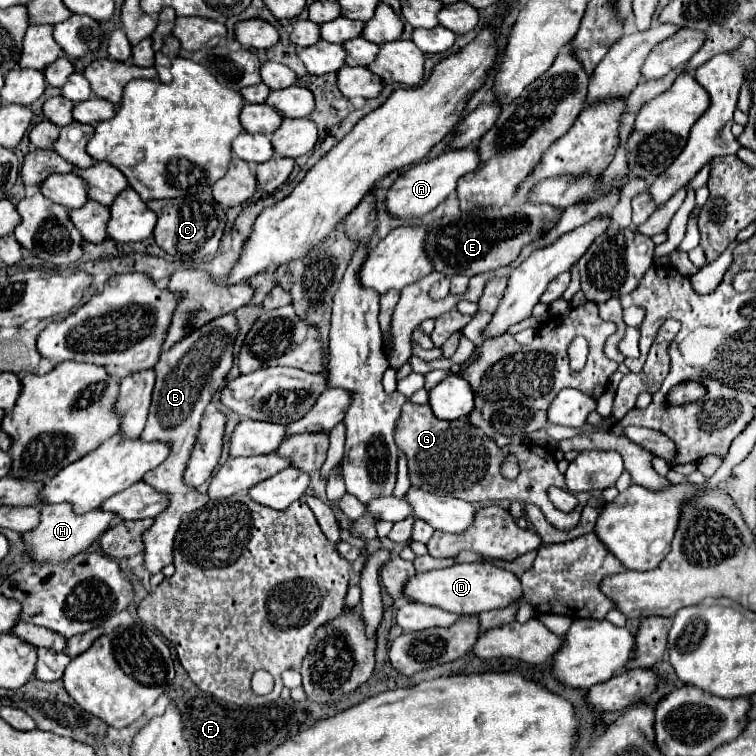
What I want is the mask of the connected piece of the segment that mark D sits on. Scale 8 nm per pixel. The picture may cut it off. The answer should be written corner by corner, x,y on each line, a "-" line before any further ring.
460,563
446,569
416,573
404,585
404,593
408,595
408,599
416,603
440,607
444,611
458,613
458,615
478,615
482,611
502,609
522,599
520,579
514,573
494,567
490,563

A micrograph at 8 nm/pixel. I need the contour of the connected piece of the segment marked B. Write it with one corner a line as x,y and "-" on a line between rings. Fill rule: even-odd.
232,313
218,317
218,319
210,321
208,325
204,325
202,329
194,331
190,337
176,343
170,351
162,353
160,361
154,367
156,385
154,385
154,393
152,393
148,421
146,421
146,427
140,435
140,439
168,443
172,447
172,451
170,451
168,459
164,459
164,463
160,463
160,467
154,467
142,479
146,483
150,483
156,491
166,493
170,497
168,507
154,519
154,525
148,531
144,531
144,535
142,535
144,567
152,575
160,573
162,567
172,563
174,535
180,527
182,517
186,513
192,513
192,511
204,507
204,503
209,501
208,495
200,495
194,487
186,487
182,481
182,475
188,465
192,445
196,441
198,425
204,415
204,407
208,407
210,399
222,387
226,373
232,367
232,359
234,359
232,347
234,347
236,333
238,333
238,327
236,327
236,317

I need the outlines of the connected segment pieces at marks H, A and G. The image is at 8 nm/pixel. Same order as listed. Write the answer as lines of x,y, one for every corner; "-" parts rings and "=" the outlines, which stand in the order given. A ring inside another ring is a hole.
58,503
58,505
44,505
40,511
40,523
32,531
22,533
22,541
26,545
26,553
34,563
60,563
76,557
78,553
86,551
116,519
116,515
106,511
90,511
84,515
76,515
72,511
72,505
=
460,149
460,151
444,151
442,155
430,159
430,161
422,161
418,165
412,165
406,173
402,173
392,187
386,191
386,201
384,207
388,211
388,215
392,217
408,217
408,219
416,219
416,217
424,217
426,213
430,213
432,209
436,209
454,189
456,189
456,181
466,175
468,171
474,171
478,167
480,159
476,149
=
412,401
404,403
400,419
396,421
396,445
408,459
410,481
416,487
424,487
436,495
452,495
474,505
494,505
494,503
512,503
516,499
524,503
534,503
542,509
544,517
558,531
570,531
578,525
580,513
588,497
600,497
600,491
578,493
578,505
574,511
558,511
548,499
550,487
566,489
564,475
556,467
554,455
540,445
508,445
500,449
492,439
488,439
480,429
470,427
464,419
458,421
440,421
434,417
428,405
414,405
-
512,455
518,459
520,473
516,479
506,479
500,473
502,461

